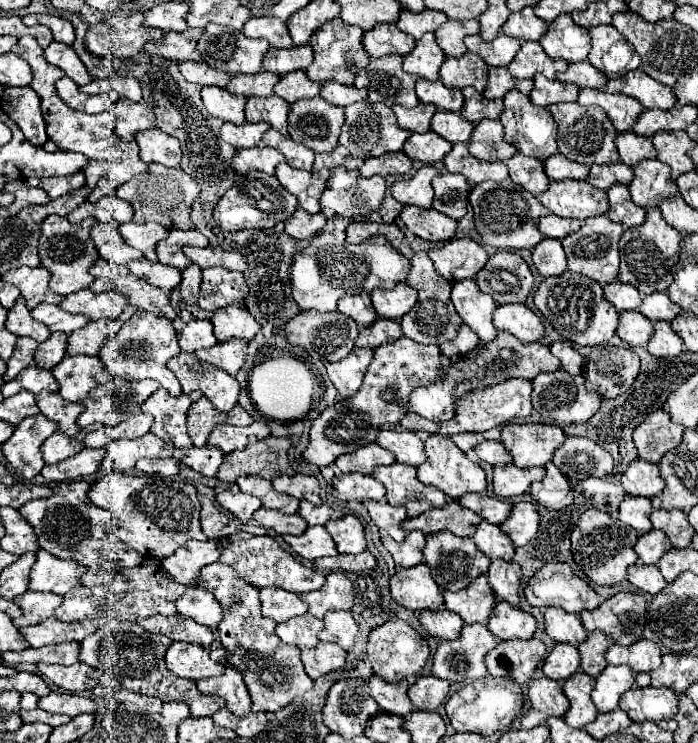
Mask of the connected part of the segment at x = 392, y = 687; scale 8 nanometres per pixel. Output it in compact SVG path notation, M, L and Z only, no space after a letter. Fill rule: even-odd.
M375 675L369 681L371 697L377 701L377 705L385 713L393 713L393 715L401 715L401 717L407 717L413 711L413 705L407 697L407 687L409 687L407 681L387 683Z

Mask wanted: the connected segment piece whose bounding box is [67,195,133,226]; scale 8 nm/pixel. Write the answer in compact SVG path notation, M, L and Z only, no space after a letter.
M109 195L97 203L85 201L85 203L81 203L81 207L77 207L75 211L71 211L67 215L67 219L71 223L79 223L85 217L95 217L97 221L115 221L120 226L131 221L133 207L131 207L131 203L125 203L123 199L119 199L117 195Z

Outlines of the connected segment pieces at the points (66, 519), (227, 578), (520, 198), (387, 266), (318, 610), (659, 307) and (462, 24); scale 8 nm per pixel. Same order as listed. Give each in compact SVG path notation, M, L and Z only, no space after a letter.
M85 481L59 483L53 489L51 497L29 501L19 509L19 513L35 529L39 547L59 559L73 559L77 563L83 563L83 567L87 567L87 571L85 571L85 575L81 575L81 585L93 587L93 585L111 581L111 577L115 577L117 573L121 573L125 569L133 569L133 567L141 565L143 557L135 549L131 549L129 545L119 541L117 535L113 535L111 513L95 507L89 501L87 493L89 493L89 483L85 483Z
M211 563L201 571L201 583L197 587L205 587L215 595L221 605L223 621L219 625L219 637L229 653L229 661L241 667L245 685L253 699L253 711L279 711L287 707L295 697L313 689L313 681L305 675L303 663L299 661L299 649L293 645L285 645L275 635L275 621L261 615L259 589L243 581L231 565Z
M511 179L505 181L485 181L471 189L469 203L475 211L475 227L485 245L495 249L533 249L543 241L537 223L549 211L523 187L517 187Z
M319 233L311 239L305 251L293 255L291 265L291 283L293 283L293 299L301 309L317 309L317 311L335 311L337 301L343 295L359 295L371 293L375 287L389 289L397 283L405 281L409 273L409 259L403 257L389 241L381 237L373 237L361 245L349 245L345 241L345 233Z
M329 573L321 589L303 593L301 599L309 605L309 615L323 619L327 611L349 611L353 607L353 585L345 573Z
M651 293L643 299L639 313L643 313L649 321L673 321L679 313L681 307L669 299L667 293Z
M469 19L469 21L447 21L447 23L443 23L435 31L439 47L445 51L447 57L461 57L467 51L463 39L467 35L475 35L475 33L479 33L477 19Z

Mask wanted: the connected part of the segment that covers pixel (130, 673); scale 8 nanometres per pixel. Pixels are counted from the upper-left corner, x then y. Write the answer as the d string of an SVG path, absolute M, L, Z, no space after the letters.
M111 619L105 627L97 629L89 637L81 641L81 661L109 673L115 677L127 691L159 697L161 701L181 701L191 709L191 717L211 717L217 713L225 701L213 695L201 695L195 687L195 681L181 679L173 675L165 665L165 651L169 647L169 639L165 635L153 635L139 627L137 623Z

